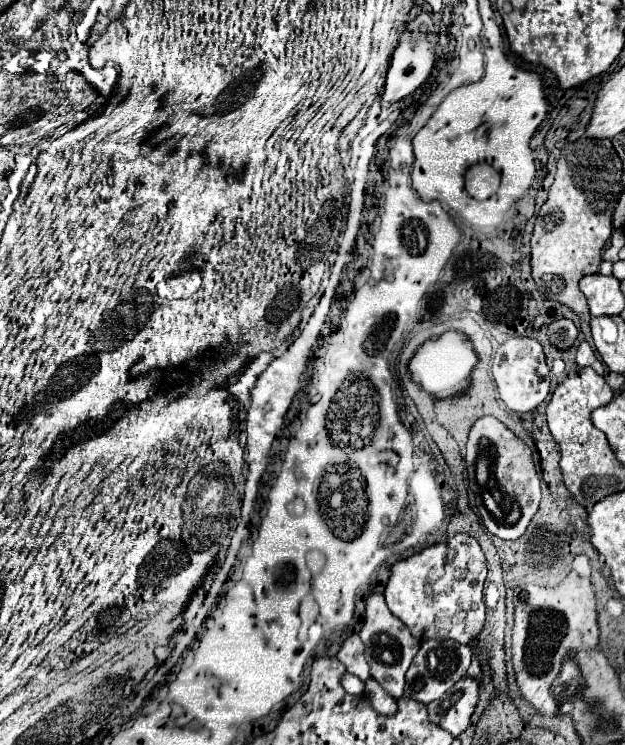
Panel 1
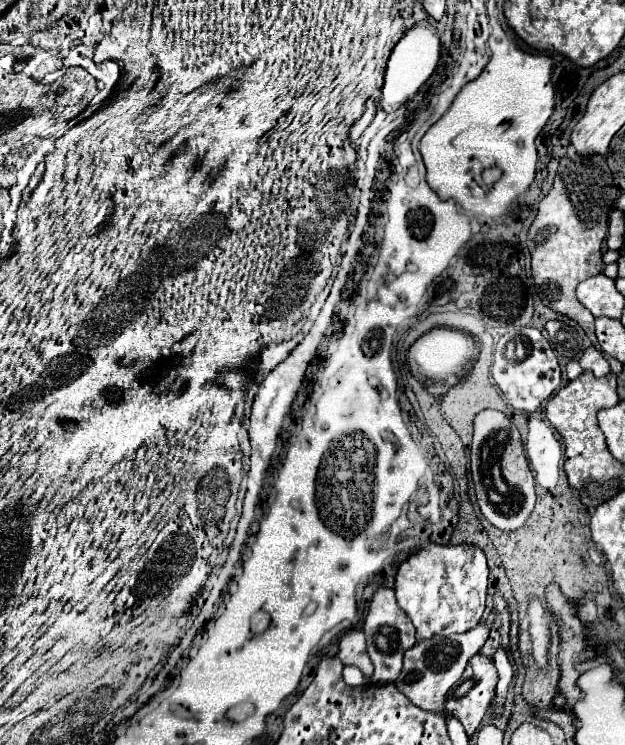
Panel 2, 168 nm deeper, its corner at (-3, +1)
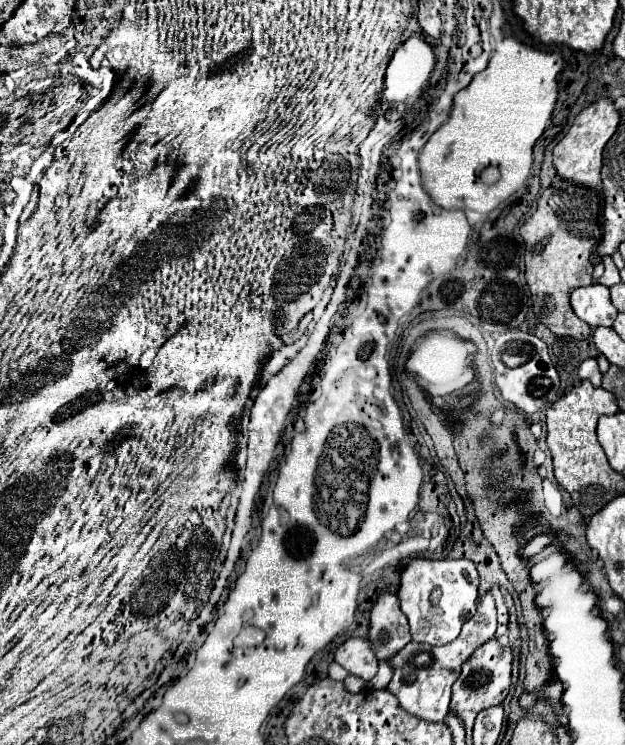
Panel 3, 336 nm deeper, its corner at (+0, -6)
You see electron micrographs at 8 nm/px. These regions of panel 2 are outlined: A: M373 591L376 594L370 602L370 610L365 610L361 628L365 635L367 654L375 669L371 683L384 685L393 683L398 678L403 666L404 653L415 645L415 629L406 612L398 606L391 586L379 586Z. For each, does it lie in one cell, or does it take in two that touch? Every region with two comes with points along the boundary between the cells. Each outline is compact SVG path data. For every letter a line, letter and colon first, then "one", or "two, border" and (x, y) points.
A: one

